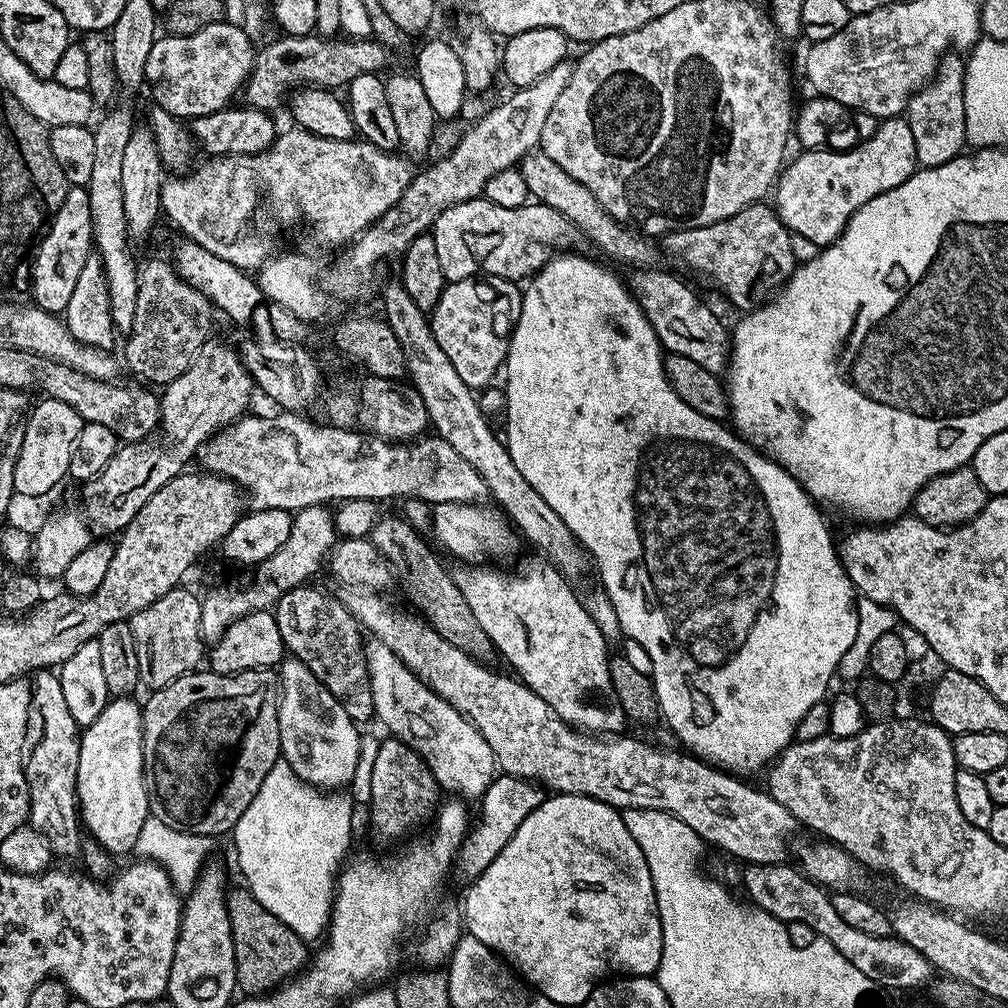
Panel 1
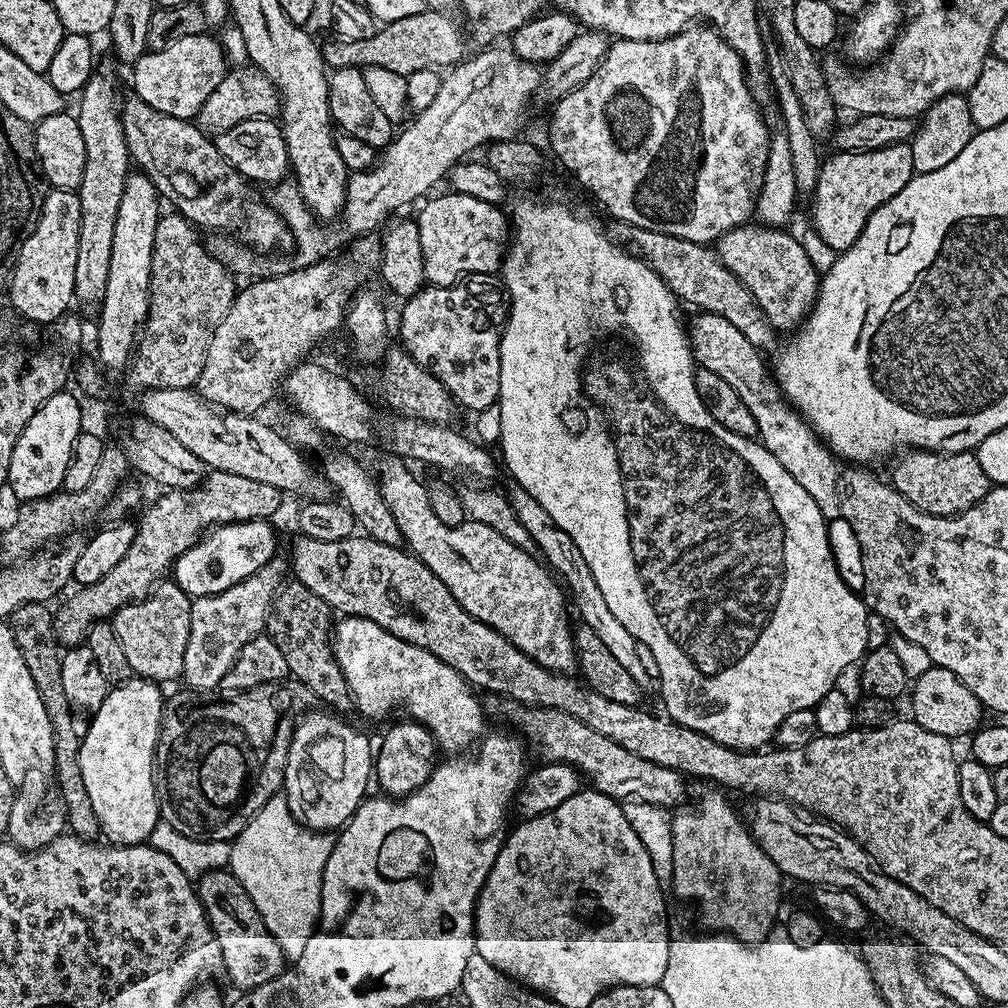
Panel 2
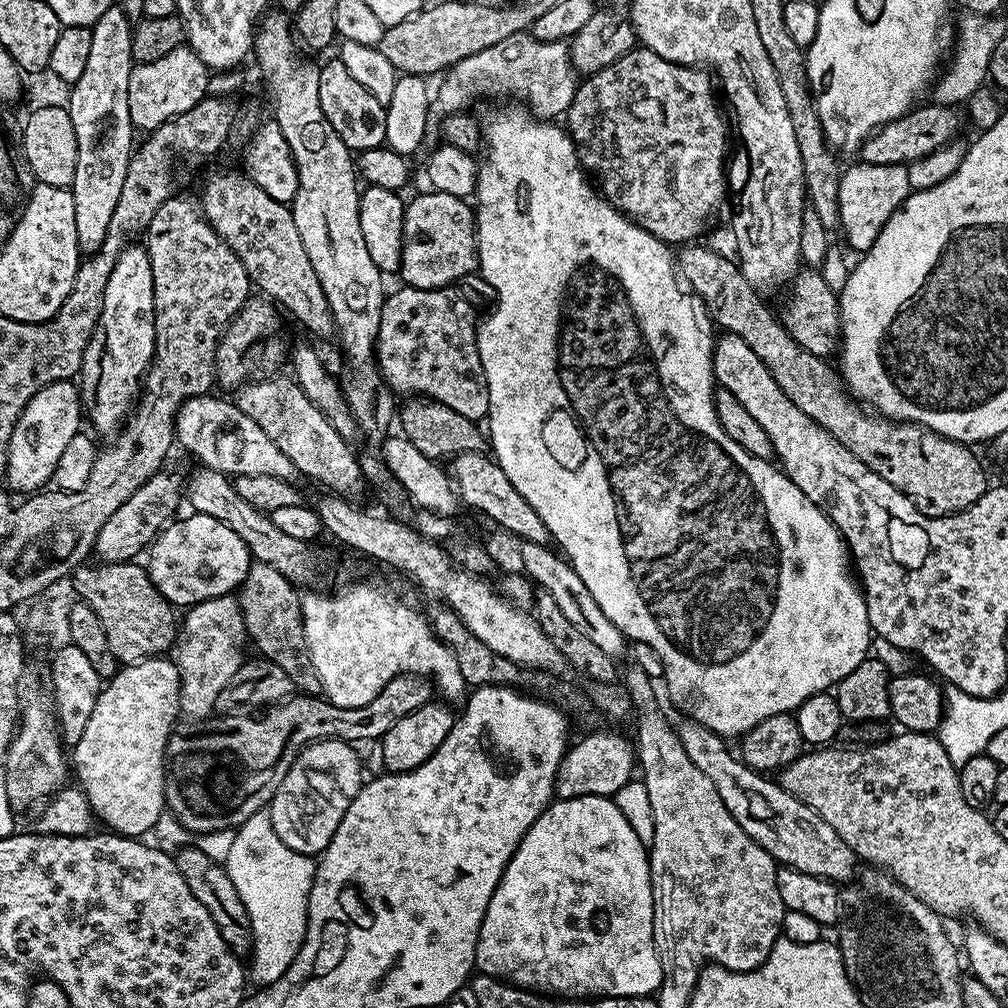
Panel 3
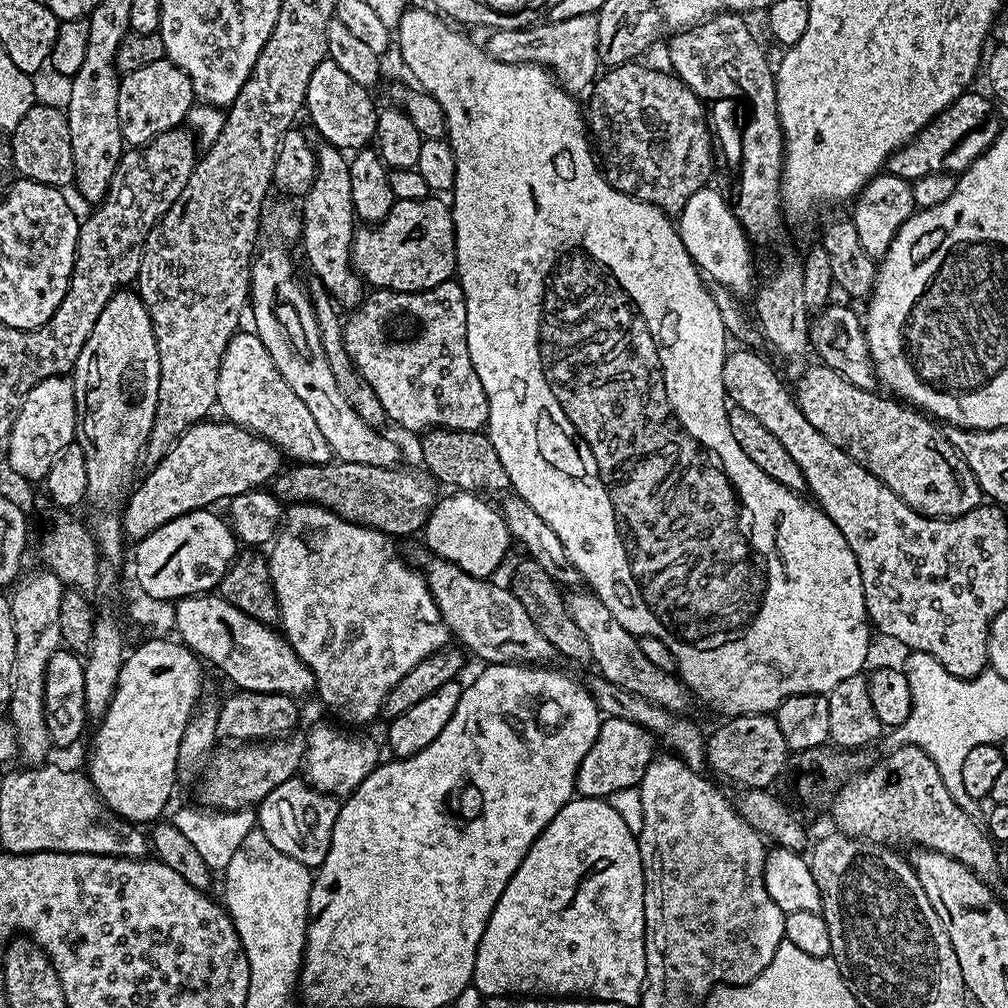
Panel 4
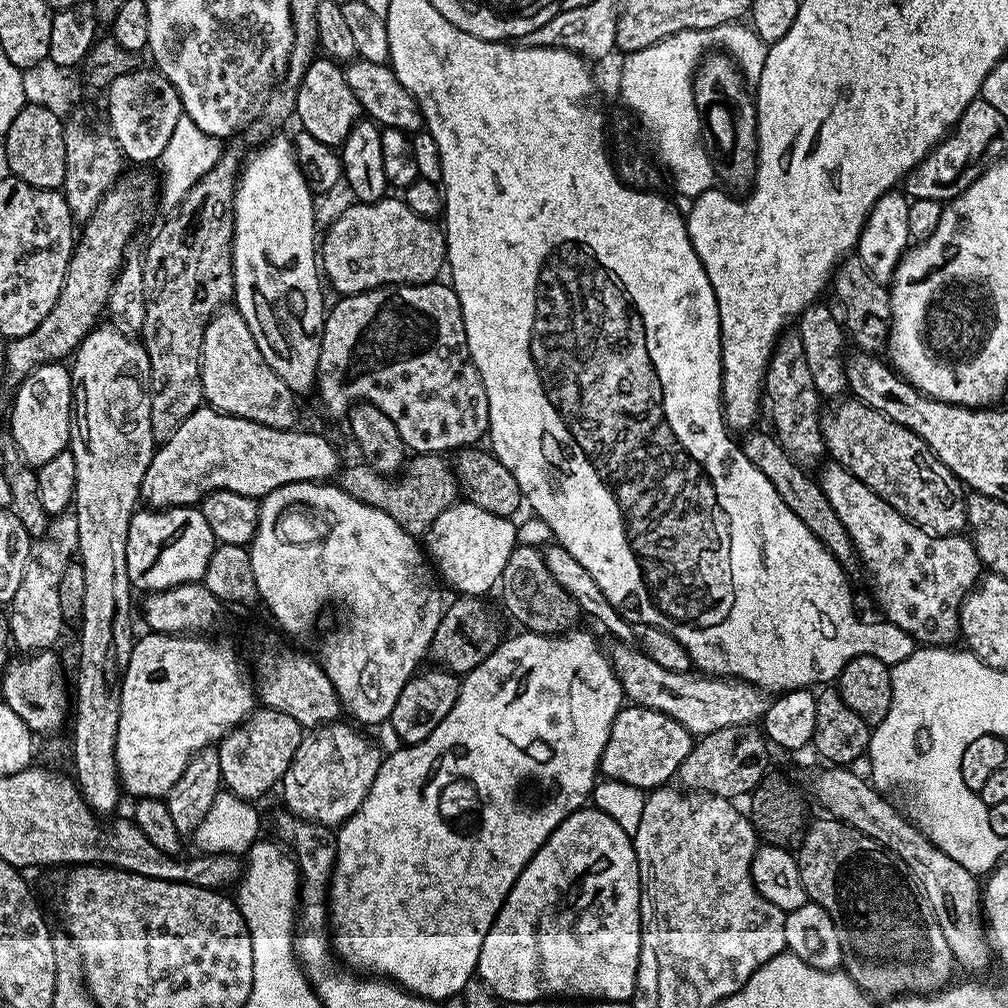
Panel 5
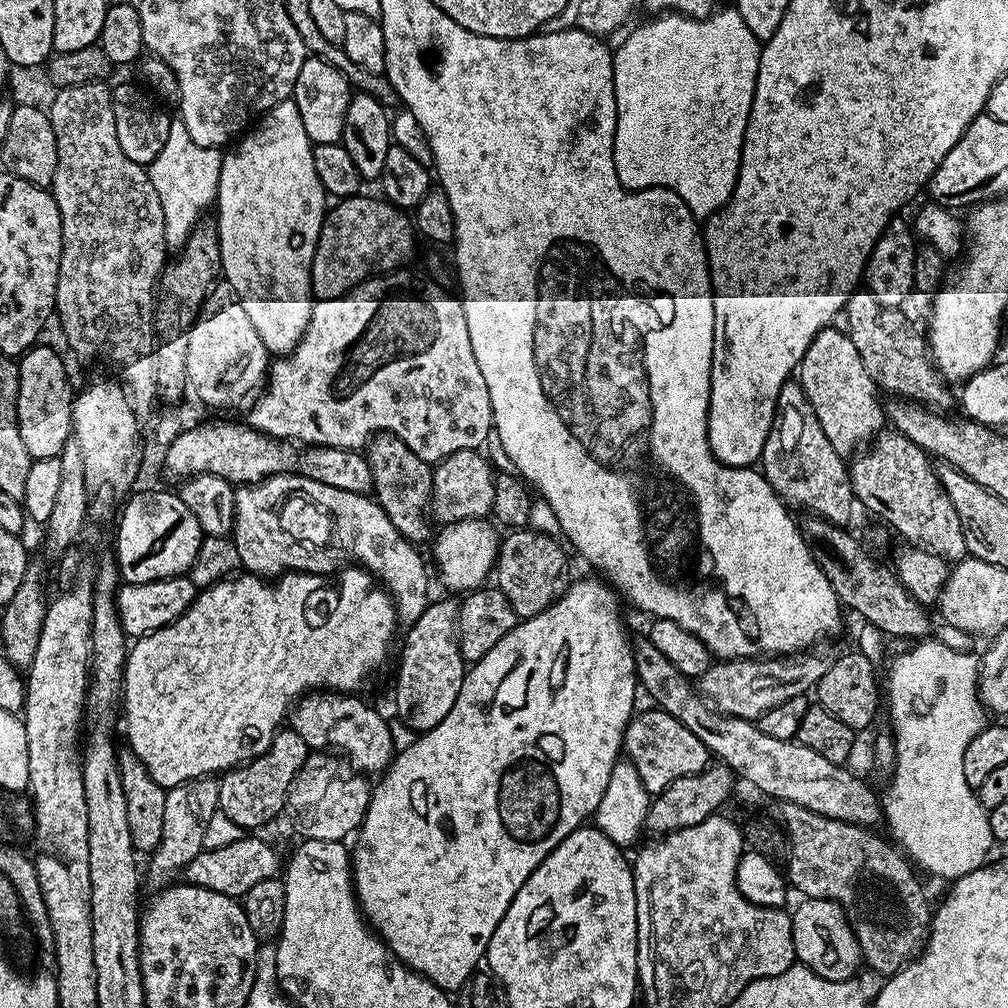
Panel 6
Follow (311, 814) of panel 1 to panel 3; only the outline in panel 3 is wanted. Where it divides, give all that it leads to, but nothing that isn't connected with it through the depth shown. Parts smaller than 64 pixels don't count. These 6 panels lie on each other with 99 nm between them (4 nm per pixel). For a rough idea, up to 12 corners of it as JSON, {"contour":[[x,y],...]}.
{"contour":[[267,811],[226,867],[252,926],[250,980],[278,982],[306,938],[317,861]]}

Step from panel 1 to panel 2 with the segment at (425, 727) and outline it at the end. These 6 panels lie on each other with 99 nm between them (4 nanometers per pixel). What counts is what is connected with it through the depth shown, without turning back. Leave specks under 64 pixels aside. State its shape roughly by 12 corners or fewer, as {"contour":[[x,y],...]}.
{"contour":[[366,618],[331,644],[356,712],[401,708],[444,754],[486,727],[458,670]]}

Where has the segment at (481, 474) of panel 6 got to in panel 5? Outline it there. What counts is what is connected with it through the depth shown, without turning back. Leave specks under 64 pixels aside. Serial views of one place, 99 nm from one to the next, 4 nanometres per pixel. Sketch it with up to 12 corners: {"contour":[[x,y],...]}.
{"contour":[[416,454],[393,478],[355,462],[350,498],[420,538],[461,495],[453,465]]}

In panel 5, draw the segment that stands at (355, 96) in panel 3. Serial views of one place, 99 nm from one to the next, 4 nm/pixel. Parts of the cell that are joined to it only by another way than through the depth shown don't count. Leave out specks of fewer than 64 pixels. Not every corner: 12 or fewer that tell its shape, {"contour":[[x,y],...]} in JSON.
{"contour":[[317,58],[296,95],[299,127],[343,145],[362,111],[345,69]]}

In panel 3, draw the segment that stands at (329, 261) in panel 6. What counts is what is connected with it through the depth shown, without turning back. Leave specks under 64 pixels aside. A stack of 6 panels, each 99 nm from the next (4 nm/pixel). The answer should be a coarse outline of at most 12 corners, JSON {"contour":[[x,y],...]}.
{"contour":[[465,197],[407,201],[398,276],[446,288],[477,271]]}

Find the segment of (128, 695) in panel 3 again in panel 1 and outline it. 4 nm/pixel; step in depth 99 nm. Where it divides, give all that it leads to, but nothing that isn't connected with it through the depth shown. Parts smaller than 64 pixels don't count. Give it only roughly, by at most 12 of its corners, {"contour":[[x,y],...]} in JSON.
{"contour":[[112,698],[80,738],[87,835],[131,853],[150,815],[142,708]]}

